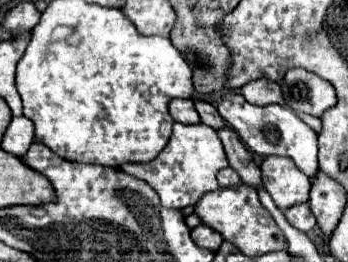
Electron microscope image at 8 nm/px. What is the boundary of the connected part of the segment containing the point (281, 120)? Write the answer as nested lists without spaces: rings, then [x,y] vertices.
[[[231,91],[225,93],[221,97],[221,101],[217,103],[217,109],[221,113],[221,117],[237,131],[237,135],[241,137],[241,141],[255,153],[259,155],[285,155],[291,157],[295,161],[295,165],[309,175],[309,179],[313,179],[319,171],[317,165],[317,133],[305,125],[289,107],[281,107],[281,105],[267,105],[267,107],[259,107],[259,105],[251,105],[243,99],[243,95]]]

